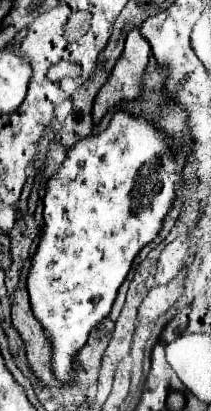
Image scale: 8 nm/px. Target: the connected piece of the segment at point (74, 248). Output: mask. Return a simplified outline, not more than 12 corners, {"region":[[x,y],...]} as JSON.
{"region":[[116,112],[48,180],[28,274],[52,372],[182,186],[188,128]]}

